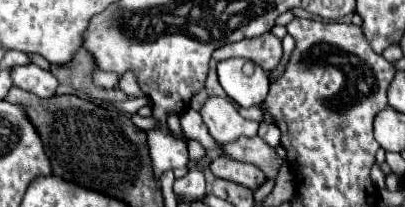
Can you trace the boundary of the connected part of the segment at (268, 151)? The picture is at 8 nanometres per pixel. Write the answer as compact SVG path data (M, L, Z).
M239 137L239 141L233 141L231 145L221 145L221 149L231 159L259 167L267 179L275 179L279 167L285 163L283 157L279 157L277 151L261 137Z

